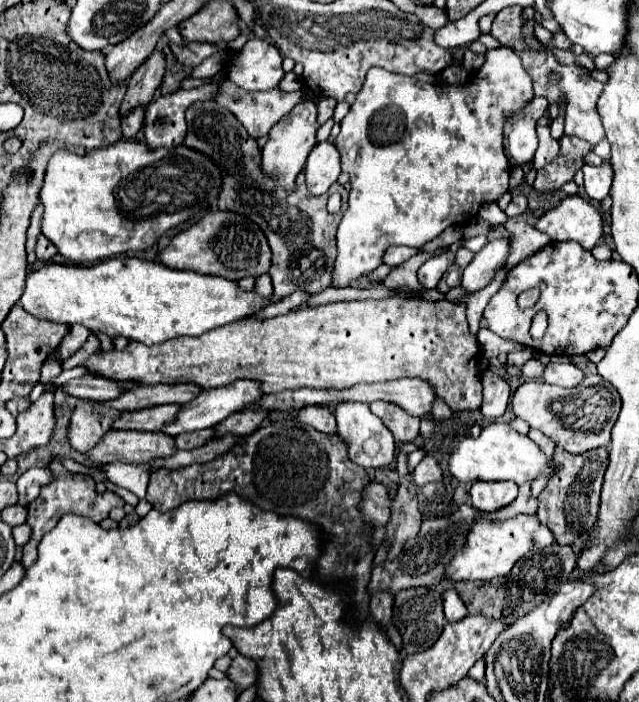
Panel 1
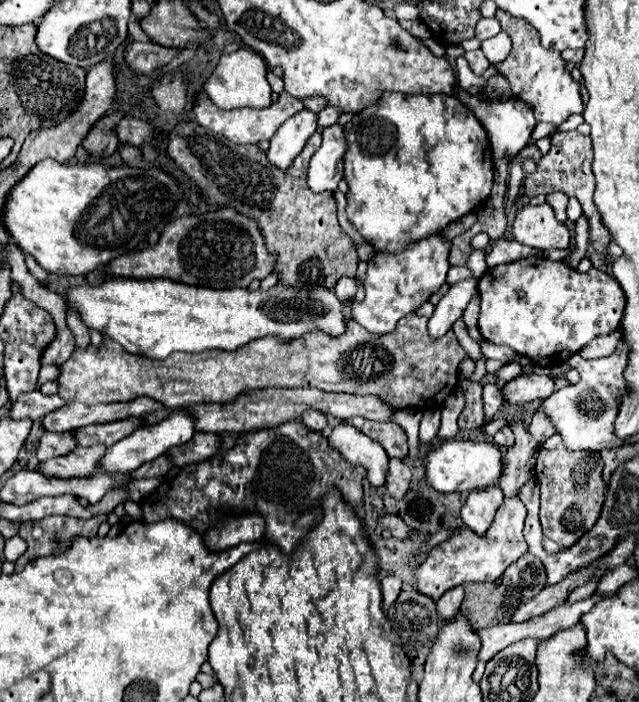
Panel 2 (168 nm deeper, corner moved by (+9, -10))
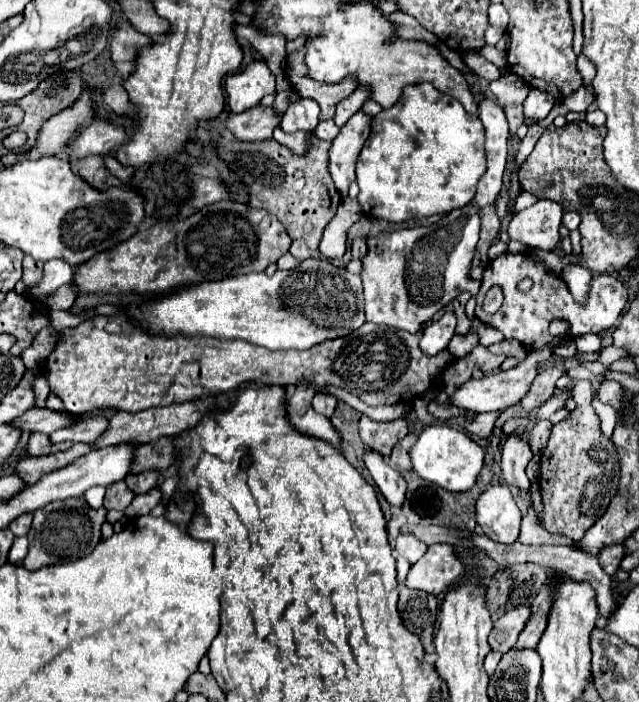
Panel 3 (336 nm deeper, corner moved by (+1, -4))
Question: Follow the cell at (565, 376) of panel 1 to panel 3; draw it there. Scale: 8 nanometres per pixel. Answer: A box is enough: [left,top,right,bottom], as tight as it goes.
[451,346,552,412]

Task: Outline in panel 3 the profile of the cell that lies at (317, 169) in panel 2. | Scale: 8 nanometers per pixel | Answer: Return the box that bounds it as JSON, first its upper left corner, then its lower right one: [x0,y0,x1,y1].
[329,112,371,198]

